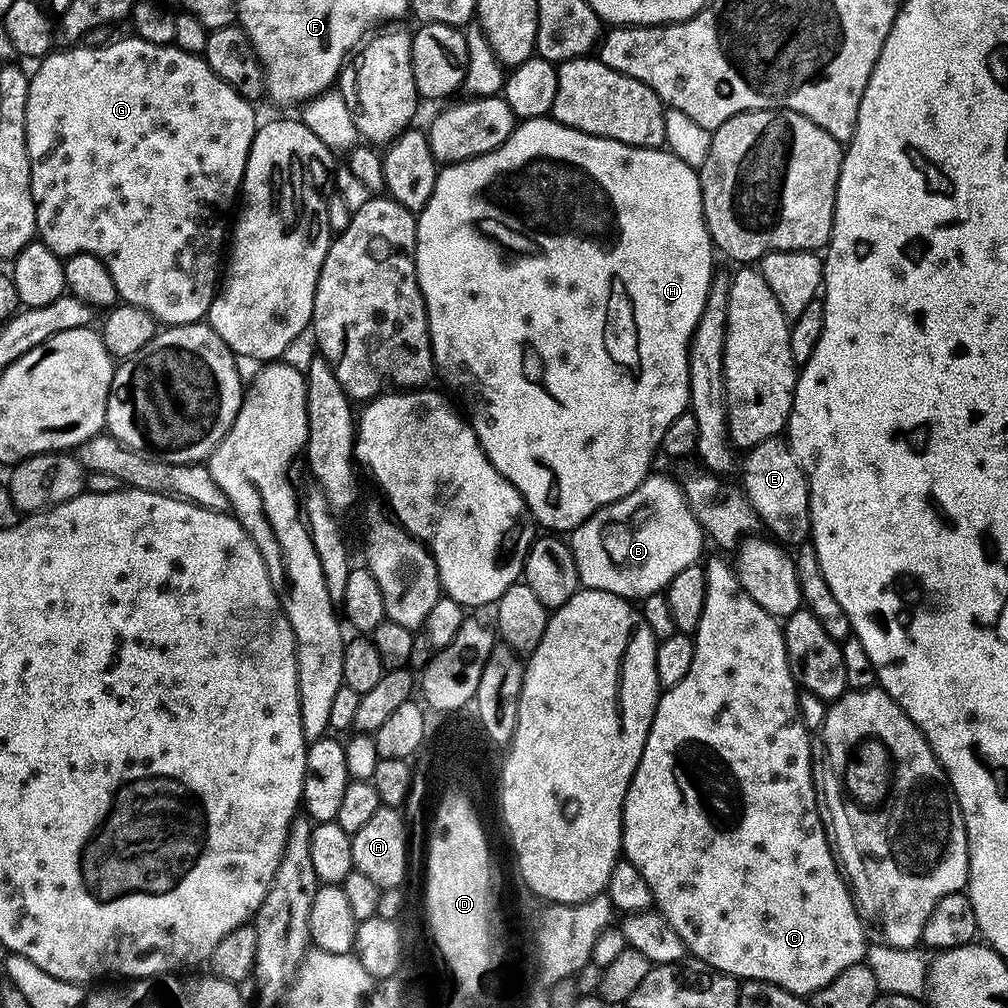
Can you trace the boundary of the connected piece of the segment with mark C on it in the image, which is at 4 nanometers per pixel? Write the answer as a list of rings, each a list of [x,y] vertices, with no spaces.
[[[724,560],[707,561],[704,564],[704,573],[708,575],[707,594],[694,633],[693,662],[690,663],[686,676],[661,695],[656,707],[642,758],[634,770],[624,799],[622,852],[631,864],[638,866],[642,878],[646,878],[650,886],[655,907],[664,913],[674,930],[678,930],[687,951],[695,959],[706,961],[717,970],[722,970],[723,975],[729,978],[777,984],[808,998],[821,992],[831,980],[841,976],[850,966],[861,963],[867,957],[870,937],[864,933],[865,921],[850,891],[850,885],[838,867],[838,860],[822,819],[822,808],[818,803],[818,793],[812,778],[810,732],[804,728],[800,717],[799,704],[796,701],[798,685],[790,674],[781,621],[771,616],[746,592],[736,576],[735,567],[729,561],[728,564]]]

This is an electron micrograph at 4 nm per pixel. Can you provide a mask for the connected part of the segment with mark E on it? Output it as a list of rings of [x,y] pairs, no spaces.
[[[770,439],[756,445],[743,457],[742,468],[744,464],[744,488],[746,499],[754,509],[757,517],[761,521],[768,523],[768,528],[777,541],[787,542],[786,540],[804,540],[807,541],[810,536],[812,526],[812,517],[810,515],[810,493],[808,490],[808,478],[805,469],[800,469],[797,453],[793,452],[791,447],[780,445],[777,439]]]

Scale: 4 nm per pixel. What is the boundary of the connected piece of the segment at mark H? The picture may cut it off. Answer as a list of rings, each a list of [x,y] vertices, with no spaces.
[[[539,116],[533,120],[519,121],[516,129],[510,134],[510,138],[506,138],[506,142],[502,142],[502,146],[481,156],[475,156],[473,160],[445,164],[437,171],[434,194],[430,194],[430,202],[426,202],[426,206],[418,214],[416,221],[416,273],[424,295],[424,305],[428,311],[428,333],[432,343],[432,359],[439,375],[441,372],[445,382],[460,395],[460,400],[464,403],[463,411],[466,413],[466,419],[472,425],[474,434],[484,448],[488,460],[524,495],[527,511],[536,512],[537,518],[548,527],[545,529],[556,534],[564,534],[571,529],[580,527],[600,508],[604,508],[624,496],[629,496],[642,483],[645,476],[649,475],[651,468],[648,467],[652,464],[652,455],[661,447],[664,432],[680,415],[686,412],[690,404],[688,398],[688,346],[692,343],[692,335],[696,333],[700,315],[708,301],[708,294],[712,291],[714,283],[712,252],[714,253],[714,245],[704,219],[704,203],[700,193],[700,177],[697,169],[691,168],[689,164],[682,162],[682,158],[678,158],[664,148],[636,148],[633,144],[623,144],[605,136],[586,134],[582,130],[568,128],[548,116]]]

